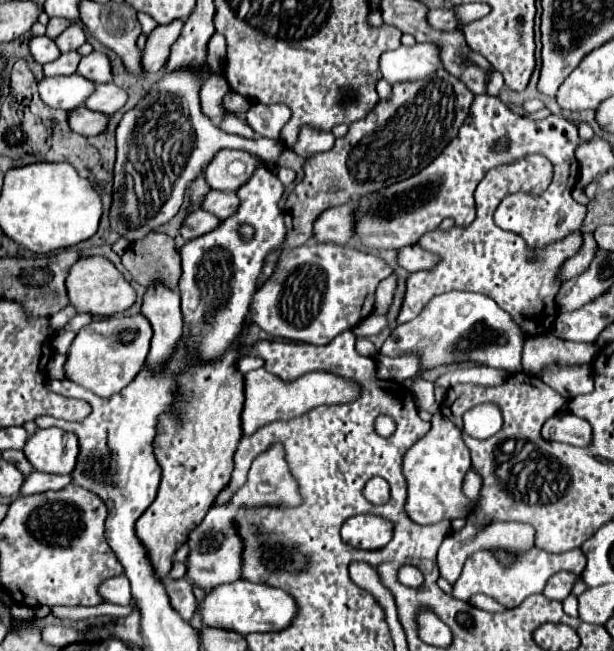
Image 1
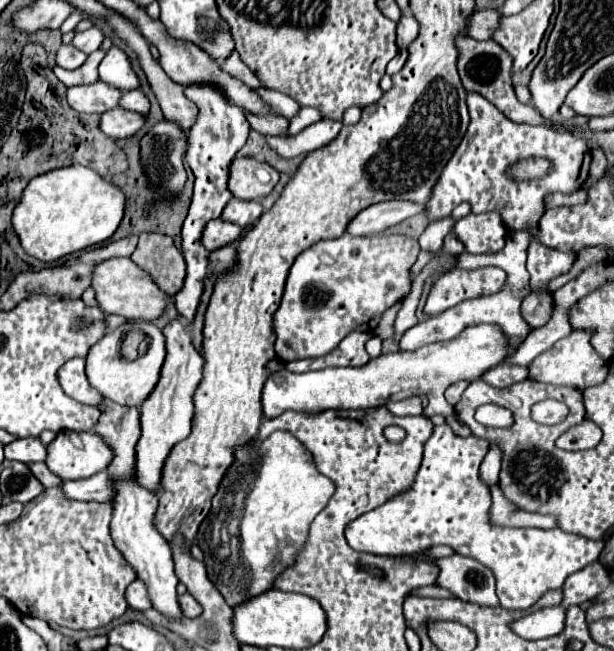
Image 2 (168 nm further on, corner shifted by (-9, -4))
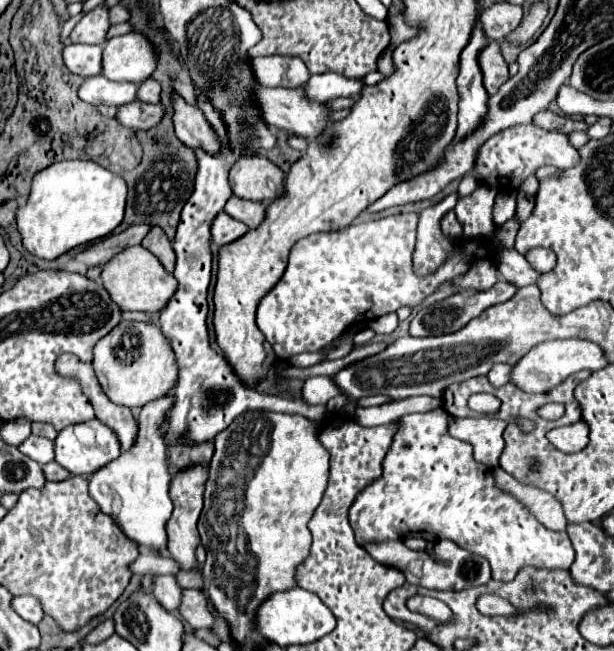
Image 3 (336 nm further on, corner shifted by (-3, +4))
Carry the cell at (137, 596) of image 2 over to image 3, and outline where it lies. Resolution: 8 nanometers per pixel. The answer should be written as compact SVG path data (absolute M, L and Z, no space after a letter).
M158 576L154 590L164 608L168 608L170 612L178 610L182 602L182 586L176 582L174 576Z

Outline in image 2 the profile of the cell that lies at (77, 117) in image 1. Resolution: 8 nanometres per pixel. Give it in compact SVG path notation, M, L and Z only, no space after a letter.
M114 108L108 110L100 116L100 130L118 140L118 138L128 138L132 134L136 134L140 130L140 126L144 124L144 116L138 112L126 112L122 108Z

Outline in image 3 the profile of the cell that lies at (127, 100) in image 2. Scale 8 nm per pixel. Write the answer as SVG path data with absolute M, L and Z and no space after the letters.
M148 78L140 84L140 90L138 90L138 100L142 102L150 102L150 104L158 104L160 102L160 82L154 80L154 78Z

